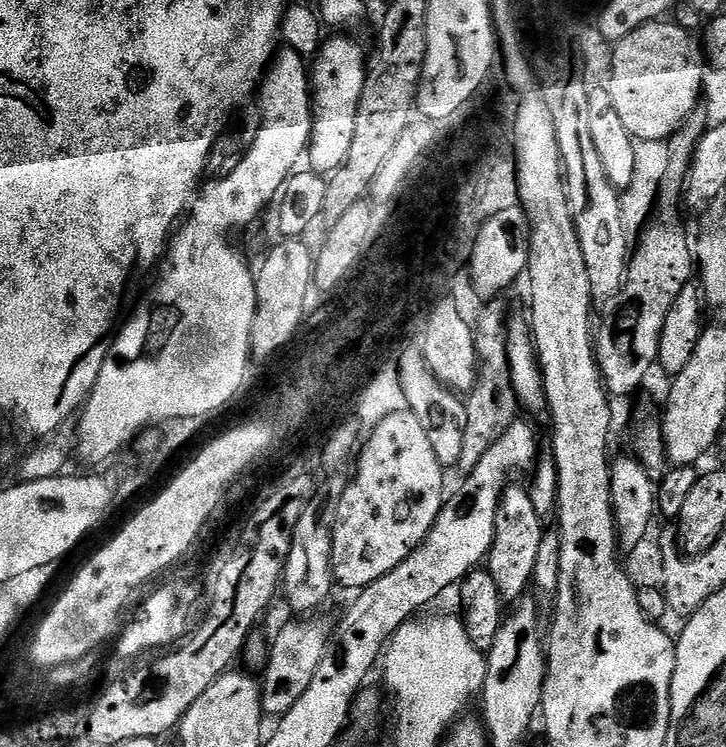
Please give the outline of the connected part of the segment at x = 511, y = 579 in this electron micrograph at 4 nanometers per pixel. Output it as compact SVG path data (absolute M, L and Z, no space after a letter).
M505 488L500 496L500 504L496 507L494 542L486 557L486 571L494 578L498 594L504 601L519 602L525 599L534 574L534 562L538 559L538 546L542 546L545 534L545 521L538 518L534 502L530 502L528 488Z

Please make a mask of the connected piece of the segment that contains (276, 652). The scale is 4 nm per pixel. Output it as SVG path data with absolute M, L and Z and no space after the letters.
M292 618L289 624L280 628L276 637L271 637L268 649L268 662L263 669L262 691L260 703L265 717L279 718L302 698L302 693L310 687L314 679L314 670L318 670L318 662L322 662L322 654L326 654L326 646L334 631L333 625L320 618Z

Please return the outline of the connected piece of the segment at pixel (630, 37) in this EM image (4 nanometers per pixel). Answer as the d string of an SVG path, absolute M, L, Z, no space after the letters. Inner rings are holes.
M653 22L615 41L608 96L632 139L667 141L701 103L706 57L692 36L689 29L674 22Z

